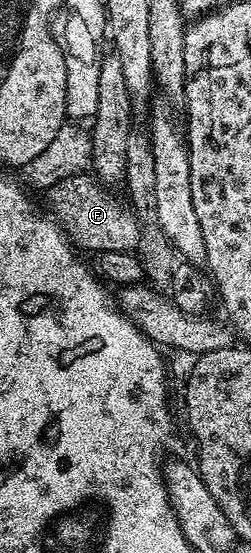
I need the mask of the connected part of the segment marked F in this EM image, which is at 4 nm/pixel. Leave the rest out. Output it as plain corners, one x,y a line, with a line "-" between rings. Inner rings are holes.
91,173
65,177
65,181
46,188
47,203
52,207
55,222
80,252
135,251
140,246
141,226
137,215
111,191
114,190

